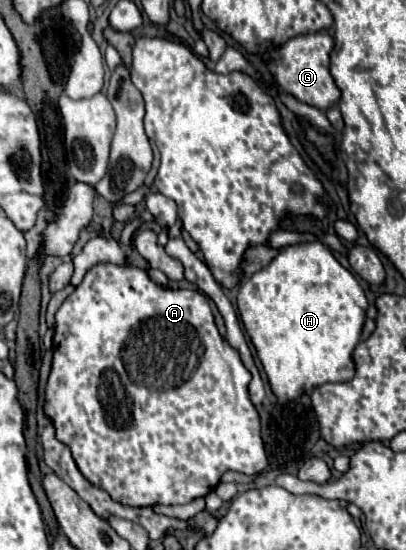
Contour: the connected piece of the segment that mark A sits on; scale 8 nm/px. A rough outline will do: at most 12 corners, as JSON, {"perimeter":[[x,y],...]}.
{"perimeter":[[101,263],[45,413],[85,479],[183,505],[267,467],[209,299]]}

